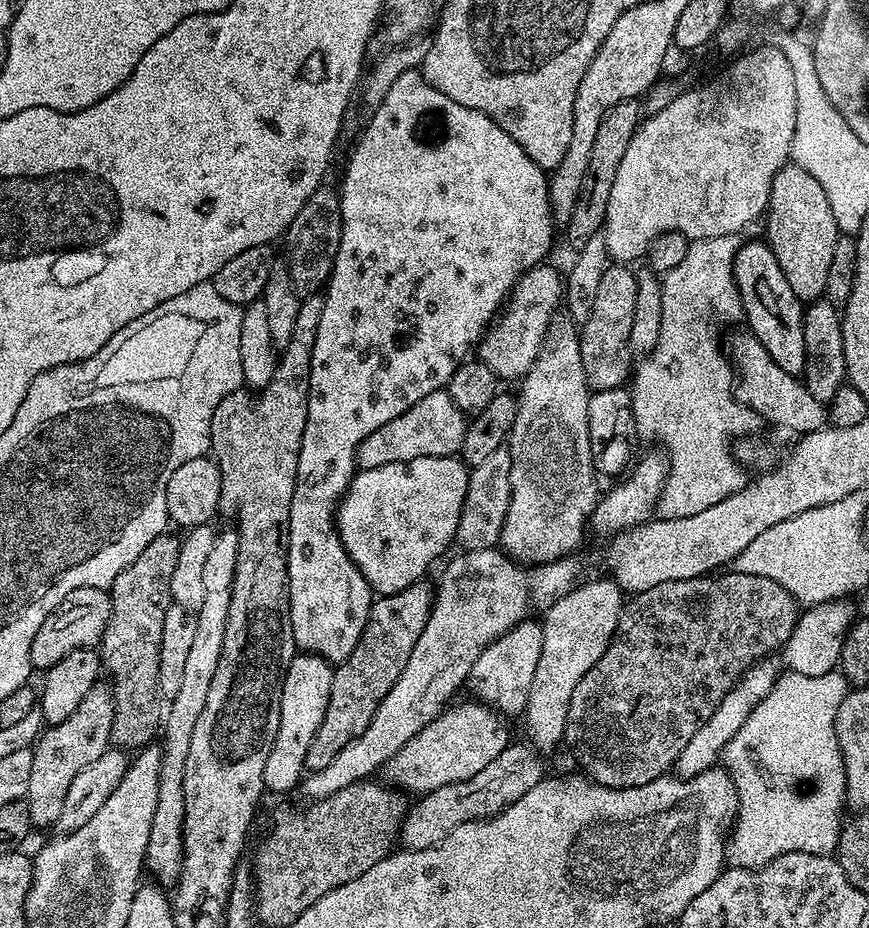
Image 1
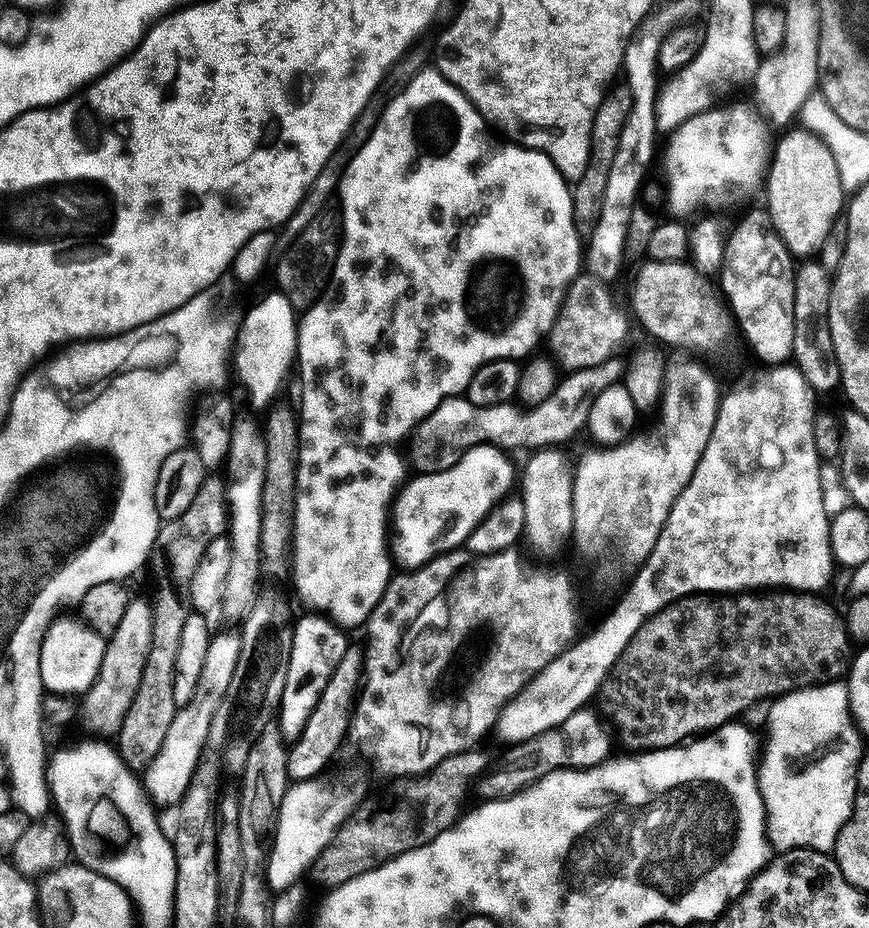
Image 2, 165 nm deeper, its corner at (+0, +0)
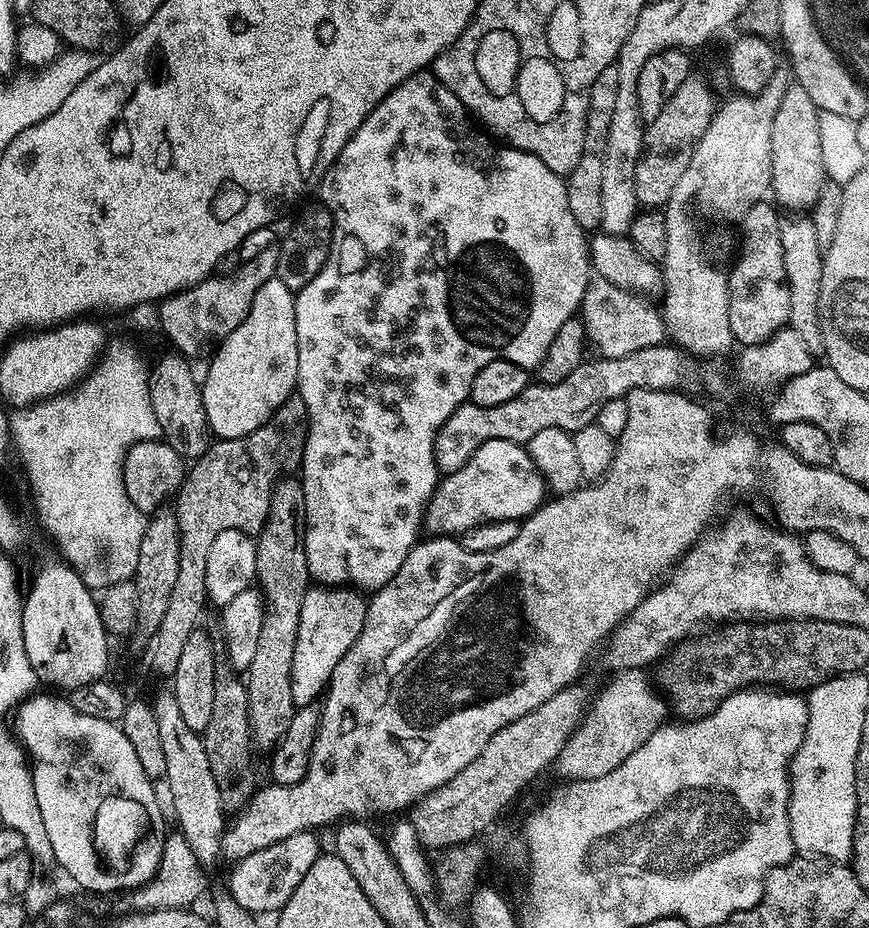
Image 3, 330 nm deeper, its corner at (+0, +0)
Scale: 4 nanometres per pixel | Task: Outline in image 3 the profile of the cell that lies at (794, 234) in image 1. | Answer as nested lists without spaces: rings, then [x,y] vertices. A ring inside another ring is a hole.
[[[789,83],[787,90],[782,94],[782,102],[778,106],[778,114],[774,114],[774,126],[770,130],[770,154],[772,155],[772,191],[781,205],[788,207],[788,210],[808,210],[825,182],[824,163],[822,162],[822,142],[818,138],[818,122],[820,112],[818,105],[811,100],[802,86],[798,83]]]

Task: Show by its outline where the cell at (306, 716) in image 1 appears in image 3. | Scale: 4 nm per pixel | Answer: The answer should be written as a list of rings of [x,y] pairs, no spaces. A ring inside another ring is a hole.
[[[312,586],[306,598],[302,598],[298,642],[294,642],[294,666],[290,666],[290,694],[297,705],[308,706],[323,697],[334,666],[342,662],[346,650],[350,650],[358,634],[362,634],[368,600],[360,596],[363,595],[352,586]]]

